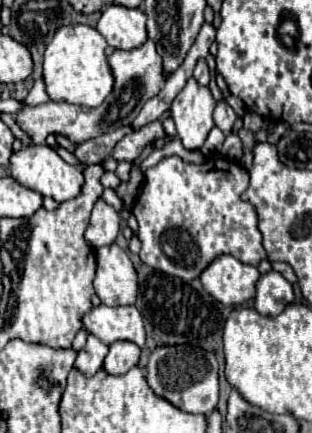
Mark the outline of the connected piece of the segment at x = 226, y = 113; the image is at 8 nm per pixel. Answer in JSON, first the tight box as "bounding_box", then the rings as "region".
{"bounding_box":[215,100,237,134],"region":[[[225,100],[217,102],[217,108],[215,108],[215,124],[217,124],[217,128],[221,128],[225,134],[231,134],[231,128],[233,128],[235,120],[237,120],[237,114],[233,112],[233,108]]]}

